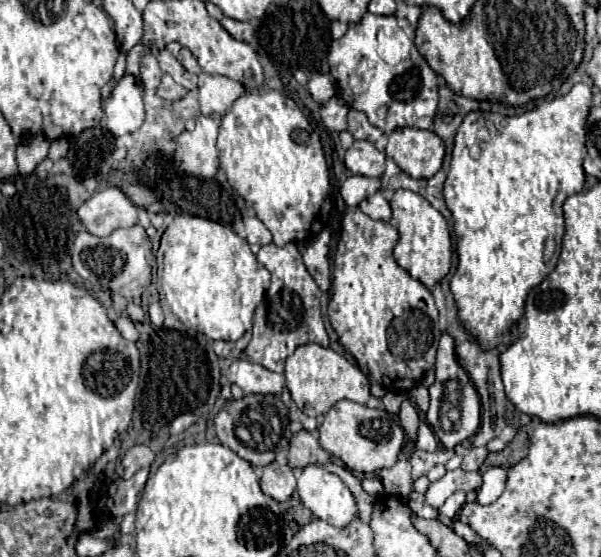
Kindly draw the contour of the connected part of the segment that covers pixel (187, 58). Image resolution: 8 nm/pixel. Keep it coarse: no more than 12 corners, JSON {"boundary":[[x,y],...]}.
{"boundary":[[181,48],[179,62],[191,74],[201,72],[193,54],[187,48]]}

